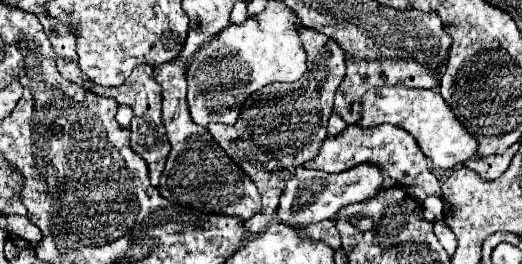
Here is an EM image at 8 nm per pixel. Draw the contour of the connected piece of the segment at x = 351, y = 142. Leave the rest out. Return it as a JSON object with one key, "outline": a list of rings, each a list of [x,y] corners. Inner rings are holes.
{"outline":[[[388,123],[376,125],[376,127],[348,125],[336,137],[326,137],[322,147],[320,147],[320,153],[314,159],[306,161],[302,167],[304,169],[320,169],[326,173],[342,173],[342,171],[348,171],[348,169],[362,165],[362,163],[370,163],[370,165],[380,167],[396,183],[400,183],[404,187],[418,185],[418,187],[424,187],[428,195],[440,197],[440,181],[436,179],[434,173],[428,171],[426,155],[416,145],[416,139],[408,131],[398,129],[394,125],[388,125]]]}

